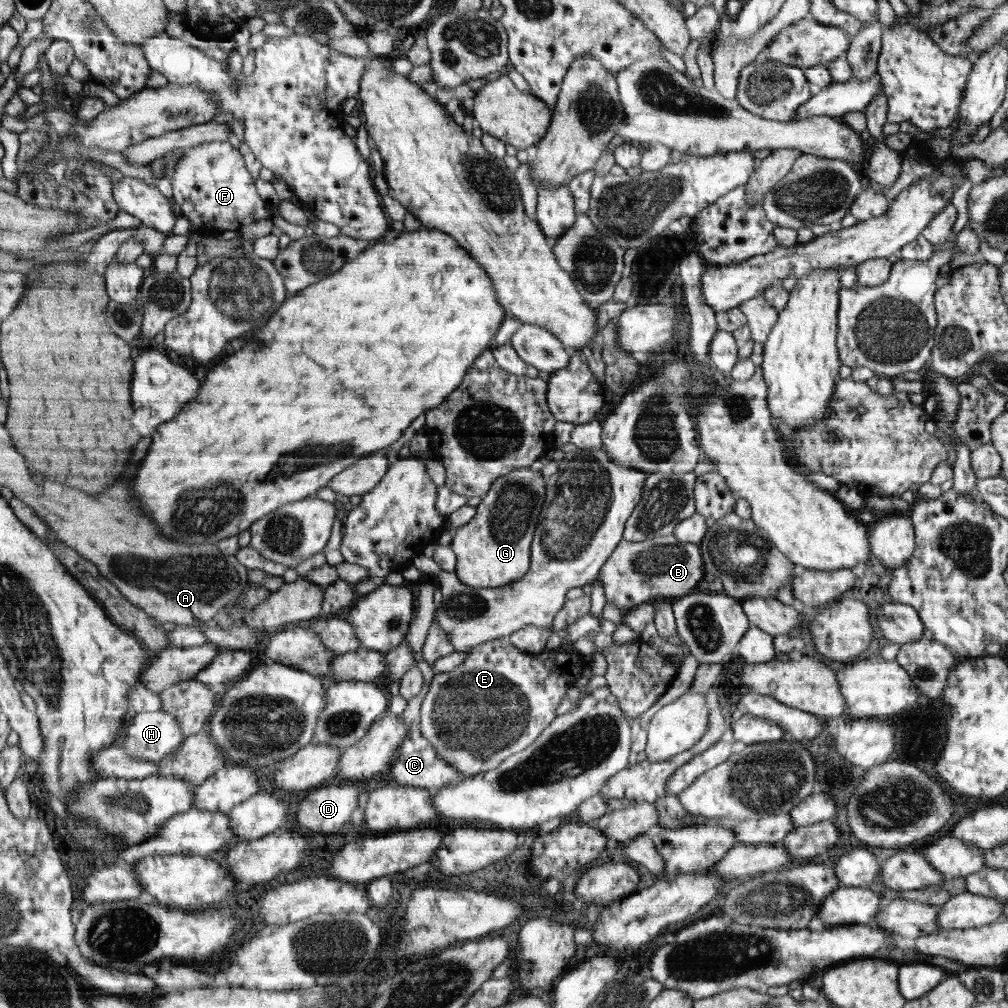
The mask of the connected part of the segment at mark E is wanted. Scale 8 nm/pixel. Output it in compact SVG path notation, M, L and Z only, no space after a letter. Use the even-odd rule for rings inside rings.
M508 637L478 644L464 653L466 660L460 666L450 672L434 674L420 709L421 734L462 779L495 770L510 756L524 751L540 738L542 731L553 722L556 708L566 690L582 676L584 668L592 660L584 661L575 648L570 652L561 647L554 650L546 648L540 654L520 652L514 644L510 644Z

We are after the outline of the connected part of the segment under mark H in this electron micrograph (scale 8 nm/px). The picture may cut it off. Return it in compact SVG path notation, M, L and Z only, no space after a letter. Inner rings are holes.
M159 710L136 713L126 725L120 745L138 760L157 763L166 755L177 752L184 739L178 720Z

